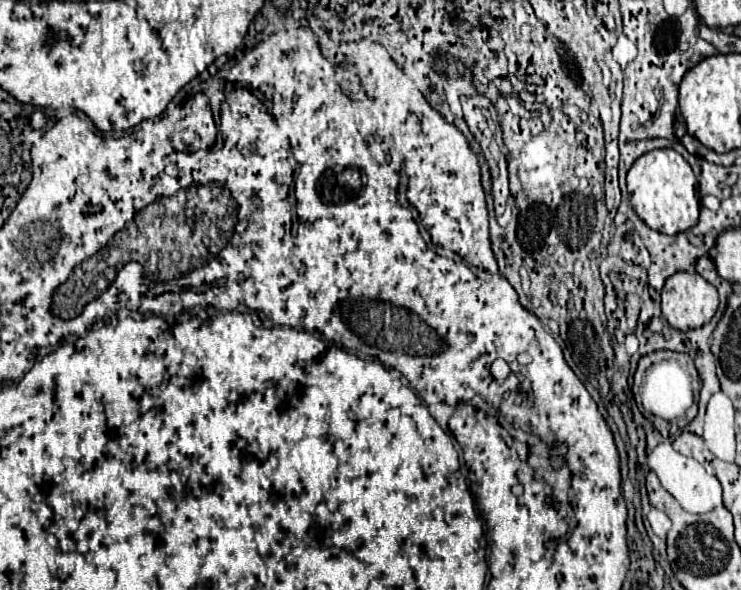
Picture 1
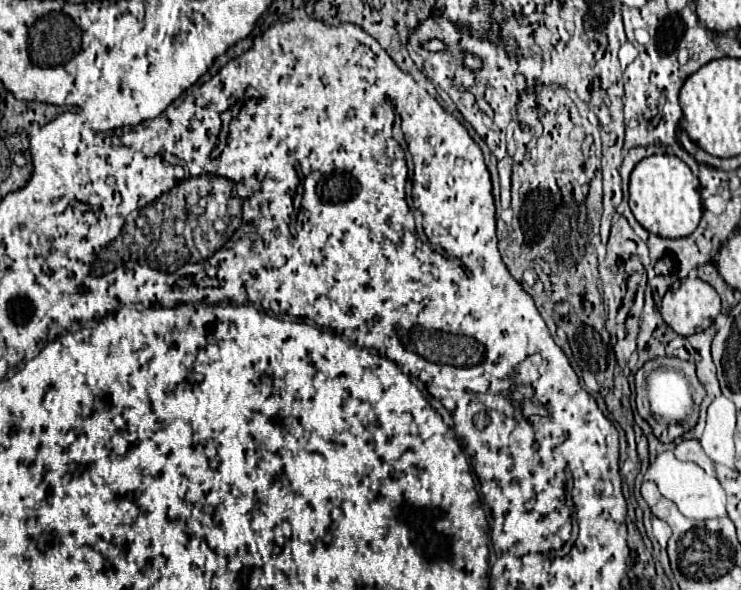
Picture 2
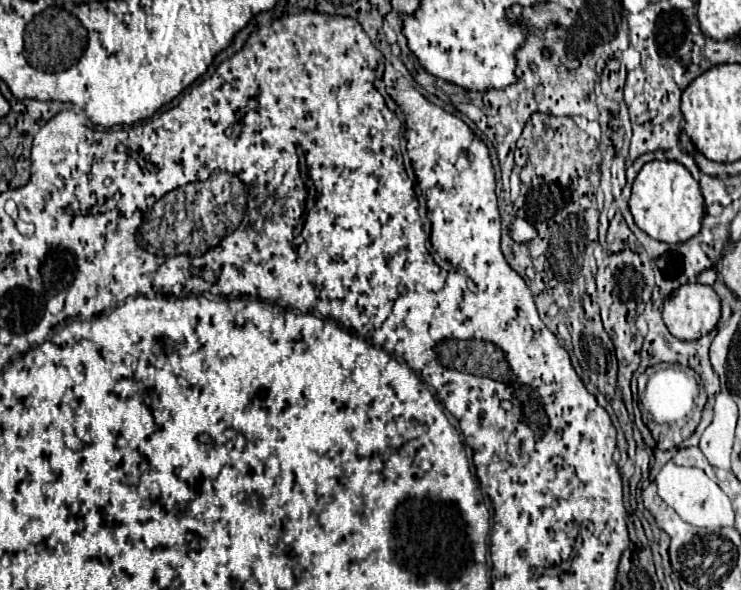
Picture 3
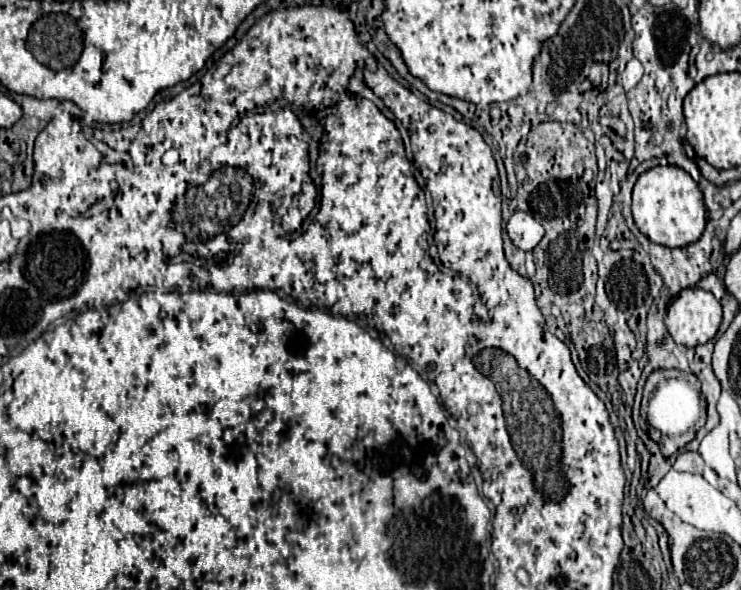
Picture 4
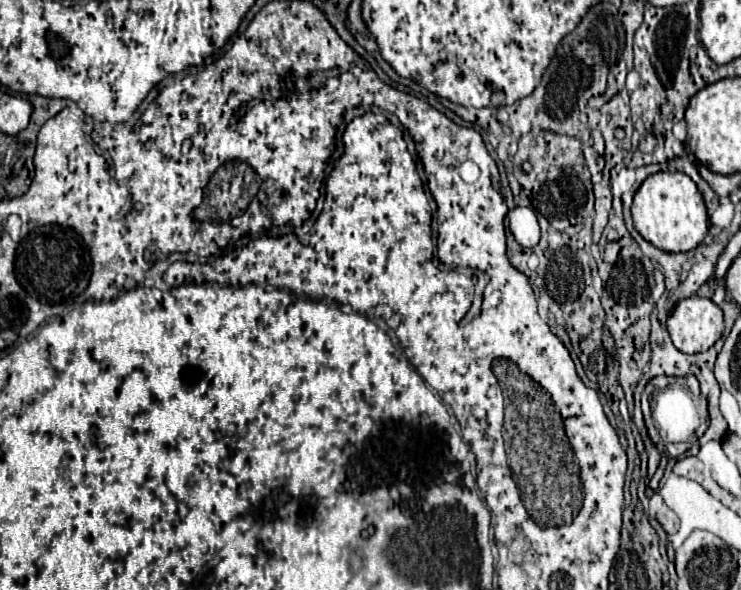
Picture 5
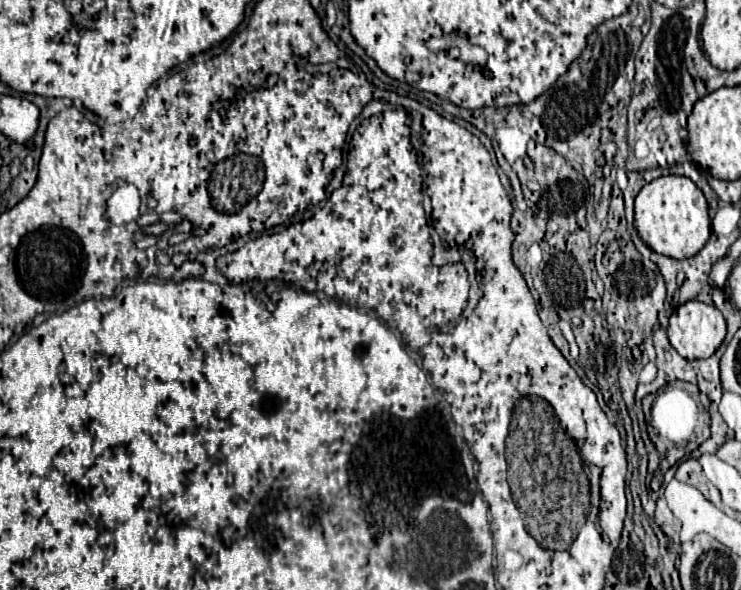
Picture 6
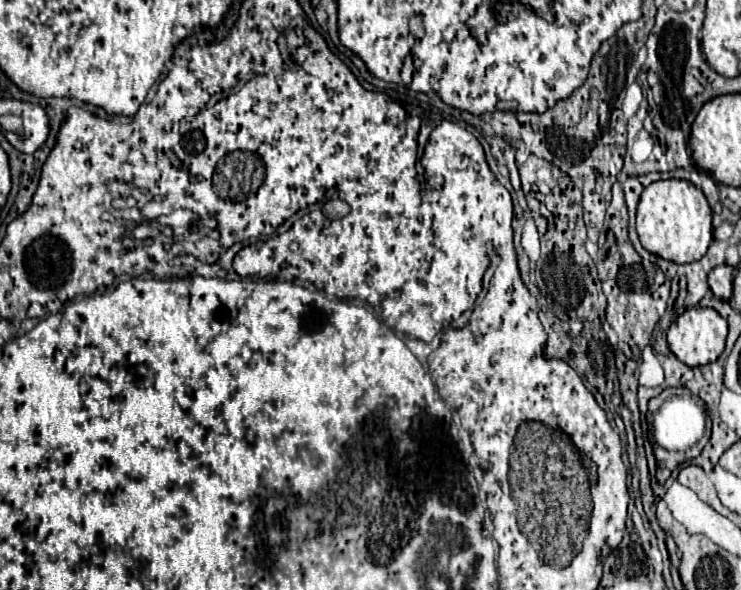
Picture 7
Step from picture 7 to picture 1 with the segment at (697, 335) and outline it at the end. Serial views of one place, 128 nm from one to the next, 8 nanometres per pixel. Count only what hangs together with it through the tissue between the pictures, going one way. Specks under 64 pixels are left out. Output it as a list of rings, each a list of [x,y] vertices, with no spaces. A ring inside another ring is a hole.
[[[676,272],[662,288],[662,314],[678,330],[700,328],[718,308],[716,288],[696,272]]]

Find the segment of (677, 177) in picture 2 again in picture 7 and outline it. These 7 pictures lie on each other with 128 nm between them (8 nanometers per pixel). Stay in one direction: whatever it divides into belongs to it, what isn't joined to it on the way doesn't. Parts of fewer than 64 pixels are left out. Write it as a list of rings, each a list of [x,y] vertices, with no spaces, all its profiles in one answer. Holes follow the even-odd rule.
[[[660,180],[650,184],[638,202],[636,212],[636,232],[642,246],[678,264],[688,264],[700,260],[708,250],[712,236],[712,210],[700,188],[688,180]]]

